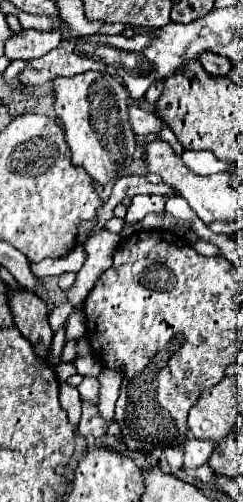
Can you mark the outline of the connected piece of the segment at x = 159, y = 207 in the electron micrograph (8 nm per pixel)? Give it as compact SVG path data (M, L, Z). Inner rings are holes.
M139 194L139 196L133 196L131 206L127 210L127 216L125 216L125 226L119 232L121 242L133 232L133 224L135 222L139 222L149 212L163 212L163 210L165 210L165 196L159 196L159 194Z

